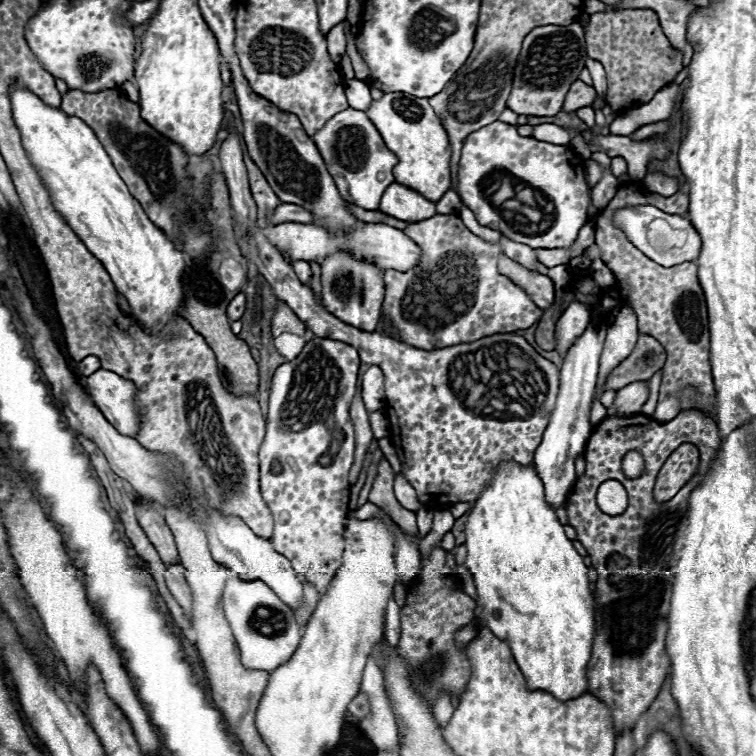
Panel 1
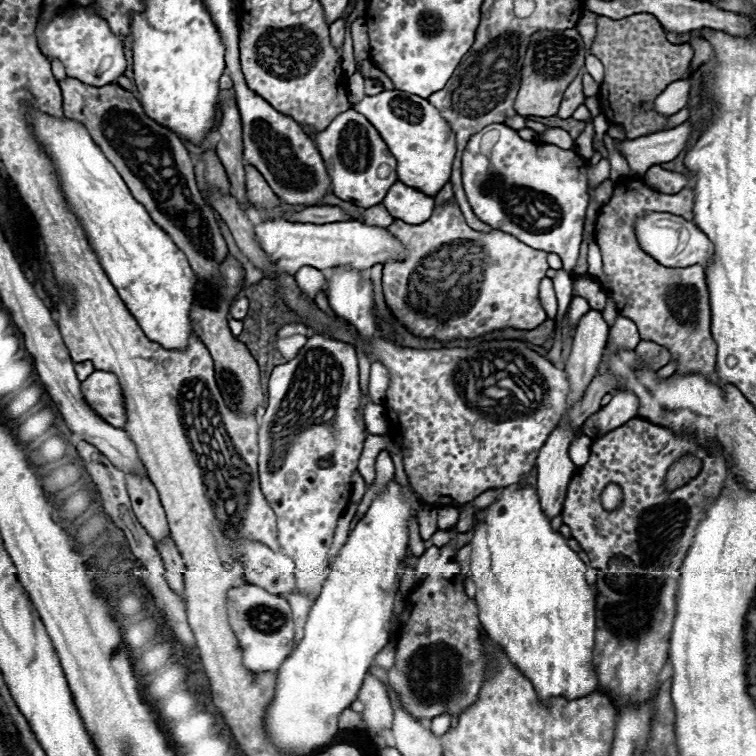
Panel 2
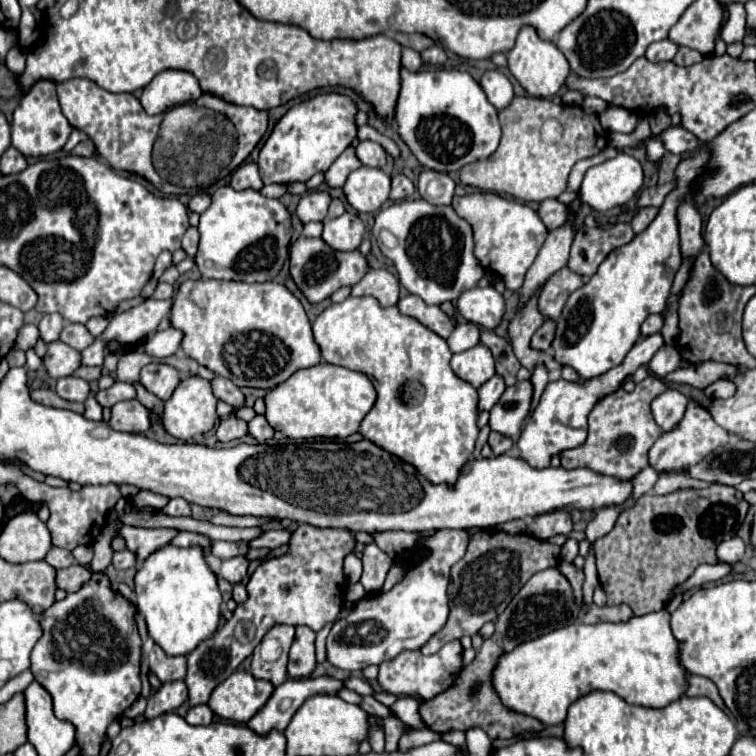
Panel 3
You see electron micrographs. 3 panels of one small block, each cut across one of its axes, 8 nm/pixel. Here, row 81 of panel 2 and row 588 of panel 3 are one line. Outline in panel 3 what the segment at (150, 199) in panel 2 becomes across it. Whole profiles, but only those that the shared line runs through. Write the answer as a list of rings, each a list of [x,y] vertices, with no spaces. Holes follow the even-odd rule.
[[[80,564],[62,568],[62,570],[56,572],[56,586],[64,588],[66,592],[78,590],[86,580],[90,580],[90,570],[84,568],[84,566],[80,566]]]

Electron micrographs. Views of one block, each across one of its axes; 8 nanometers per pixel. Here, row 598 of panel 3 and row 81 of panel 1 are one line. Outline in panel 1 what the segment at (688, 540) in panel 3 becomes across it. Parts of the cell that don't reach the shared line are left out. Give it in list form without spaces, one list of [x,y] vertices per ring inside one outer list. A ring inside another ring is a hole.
[[[618,10],[618,12],[594,12],[586,26],[586,50],[588,58],[604,64],[608,74],[606,102],[614,112],[622,114],[628,108],[642,106],[652,96],[674,80],[682,70],[682,52],[674,54],[668,38],[662,34],[658,16],[652,10]]]

